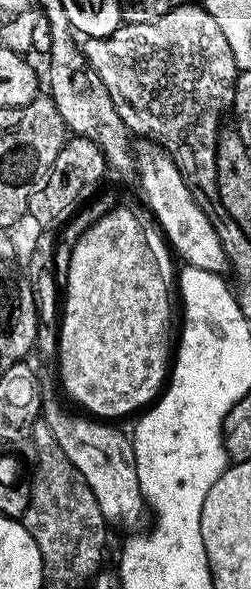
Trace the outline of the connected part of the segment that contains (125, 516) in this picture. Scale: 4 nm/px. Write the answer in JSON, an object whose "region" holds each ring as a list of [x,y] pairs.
{"region":[[[51,395],[43,398],[41,420],[47,424],[49,431],[53,431],[53,439],[57,439],[61,451],[65,451],[65,455],[69,455],[69,463],[73,463],[73,467],[77,467],[77,471],[81,471],[81,479],[85,479],[85,483],[89,483],[89,491],[93,491],[93,495],[97,499],[97,507],[101,507],[101,515],[112,526],[120,525],[123,529],[131,529],[127,531],[138,530],[140,528],[138,525],[143,521],[143,513],[145,514],[145,502],[141,487],[137,483],[137,463],[135,462],[135,446],[132,438],[128,434],[126,437],[121,430],[114,429],[111,426],[114,424],[104,423],[94,416],[84,415],[79,411],[74,412],[70,413],[57,398],[51,397]]]}

